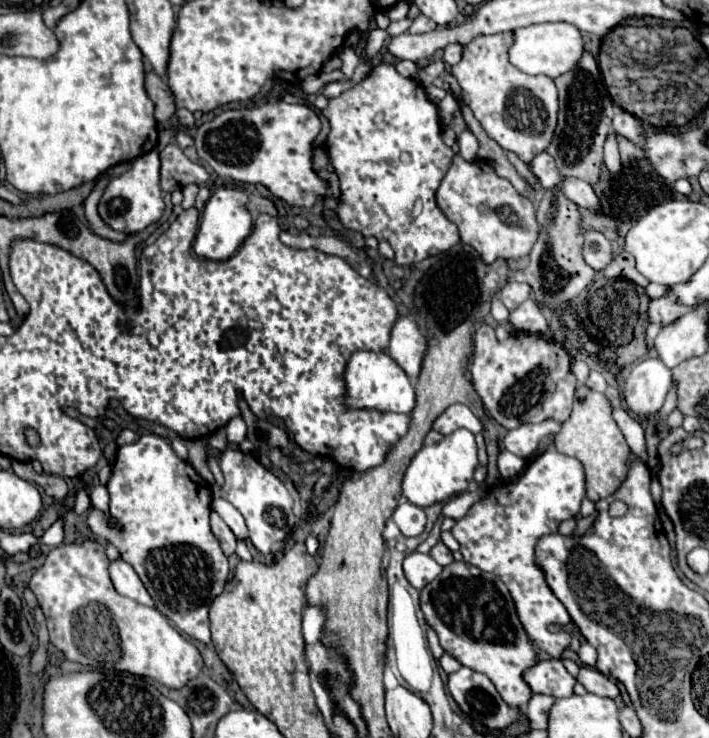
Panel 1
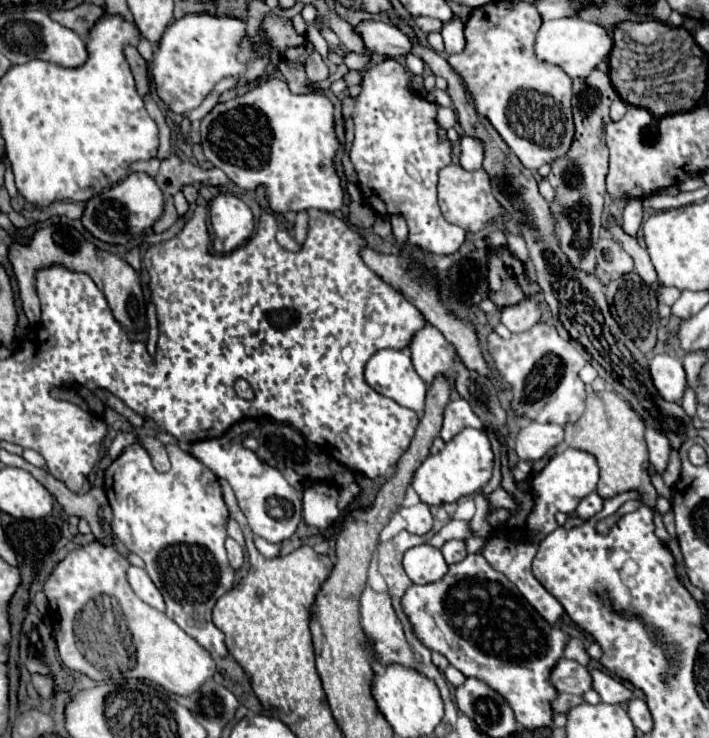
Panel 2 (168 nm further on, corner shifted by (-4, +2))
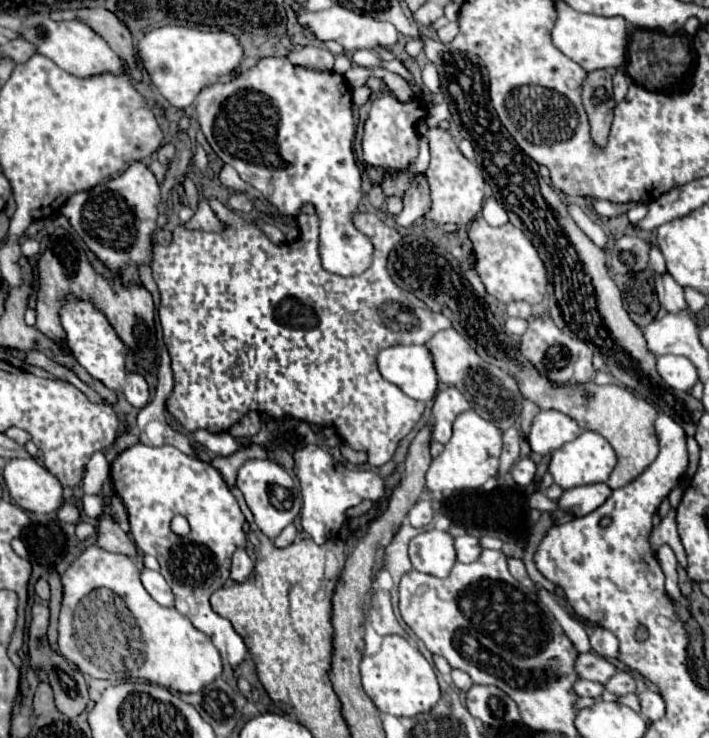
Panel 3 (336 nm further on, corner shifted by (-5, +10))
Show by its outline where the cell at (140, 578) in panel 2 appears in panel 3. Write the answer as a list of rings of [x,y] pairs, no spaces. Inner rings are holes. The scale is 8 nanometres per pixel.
[[[149,568],[141,570],[141,584],[145,586],[145,590],[151,594],[155,602],[159,602],[161,606],[173,606],[173,594],[169,590],[169,584],[159,572]]]

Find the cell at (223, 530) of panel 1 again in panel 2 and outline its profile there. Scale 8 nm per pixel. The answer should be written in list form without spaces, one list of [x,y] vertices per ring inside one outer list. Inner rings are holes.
[[[228,538],[228,540],[226,540],[226,550],[228,550],[230,566],[232,566],[234,570],[238,570],[238,568],[242,566],[242,562],[244,562],[244,550],[242,550],[242,546],[240,546],[236,540]]]

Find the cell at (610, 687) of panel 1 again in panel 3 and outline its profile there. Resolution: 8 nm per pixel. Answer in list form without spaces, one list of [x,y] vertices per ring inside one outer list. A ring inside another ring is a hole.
[[[617,672],[615,676],[611,676],[605,684],[605,690],[613,692],[615,696],[621,696],[621,694],[629,694],[629,692],[635,692],[635,680],[629,672]]]

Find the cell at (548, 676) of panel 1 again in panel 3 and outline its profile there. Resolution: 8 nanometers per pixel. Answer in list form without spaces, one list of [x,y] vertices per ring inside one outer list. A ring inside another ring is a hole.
[[[587,652],[587,654],[579,654],[577,656],[577,660],[575,660],[575,672],[583,680],[605,684],[617,672],[617,666],[611,664],[609,660],[605,660],[603,656]]]

